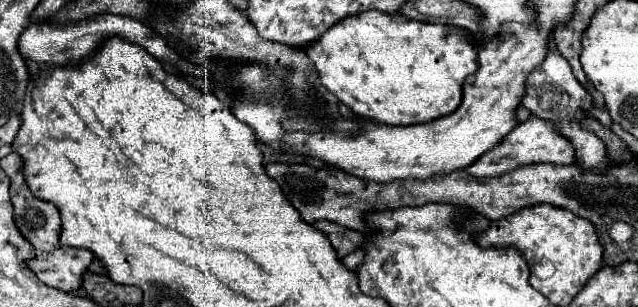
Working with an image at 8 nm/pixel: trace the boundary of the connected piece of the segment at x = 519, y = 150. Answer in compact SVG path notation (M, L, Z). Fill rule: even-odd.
M530 116L526 122L518 124L500 146L496 146L494 150L482 154L480 160L478 160L478 164L468 166L466 172L476 176L476 178L490 178L490 176L496 176L496 174L506 174L508 170L514 170L516 166L524 166L528 162L574 164L576 152L574 152L574 146L570 144L570 140L556 130L554 122ZM480 160L482 160L482 164L480 164ZM504 164L508 164L508 166L504 166Z

